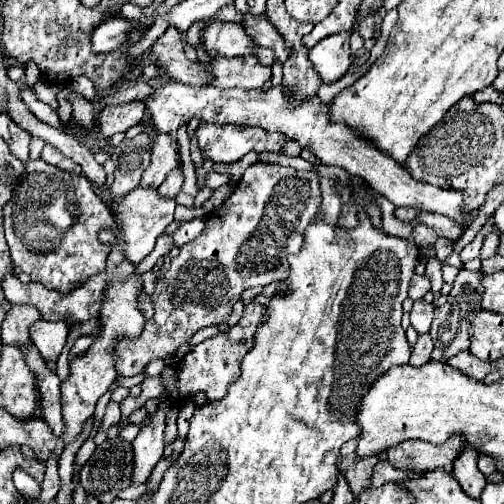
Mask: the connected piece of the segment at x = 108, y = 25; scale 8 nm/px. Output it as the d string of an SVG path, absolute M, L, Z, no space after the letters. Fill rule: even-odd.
M110 17L100 27L96 27L96 31L92 33L92 49L96 53L116 51L118 47L122 47L124 39L128 37L130 27L132 27L132 21L120 19L120 17L116 17L116 19Z

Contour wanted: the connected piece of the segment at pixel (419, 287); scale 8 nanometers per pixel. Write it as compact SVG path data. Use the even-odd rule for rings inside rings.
M414 275L412 277L412 283L410 283L410 291L408 291L408 297L412 301L416 299L422 299L426 293L430 291L430 281L426 275Z

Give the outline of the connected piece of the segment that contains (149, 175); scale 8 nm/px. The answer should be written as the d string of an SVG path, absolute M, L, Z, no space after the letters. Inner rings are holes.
M158 133L154 139L154 149L152 149L152 161L148 169L142 173L142 187L160 187L162 181L166 179L168 171L176 167L176 149L172 145L172 137Z

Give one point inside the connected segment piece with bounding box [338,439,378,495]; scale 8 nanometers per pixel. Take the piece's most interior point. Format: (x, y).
(358, 473)

